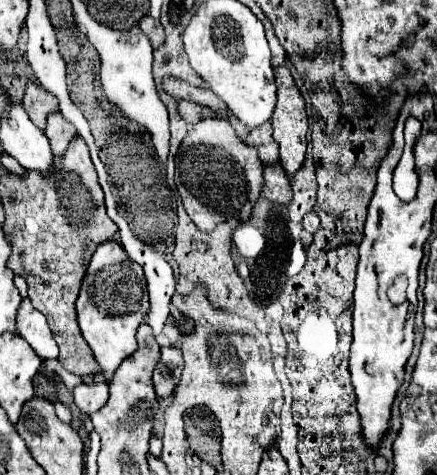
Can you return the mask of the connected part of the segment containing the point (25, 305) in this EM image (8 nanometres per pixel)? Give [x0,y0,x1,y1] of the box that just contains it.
[16,299,58,359]

